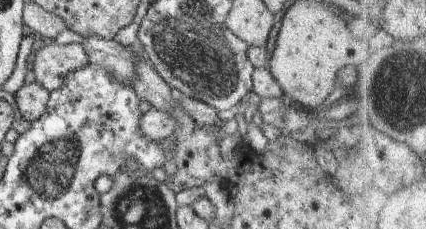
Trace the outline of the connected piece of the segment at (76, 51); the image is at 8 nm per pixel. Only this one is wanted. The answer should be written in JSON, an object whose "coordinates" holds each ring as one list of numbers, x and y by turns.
{"coordinates":[[54,40,36,53,33,70,36,82,50,92,58,90,70,73,88,65,86,49,79,43,60,45]]}

